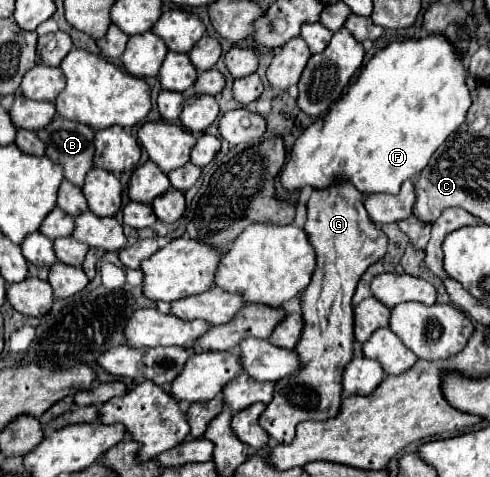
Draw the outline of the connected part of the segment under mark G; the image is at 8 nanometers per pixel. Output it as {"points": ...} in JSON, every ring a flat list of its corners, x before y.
{"points":[[335,183,325,189,315,189,311,193,311,199,307,203,307,223,305,231,311,239,311,245,317,253,317,267,313,271,309,287,305,287,301,297,303,307,303,319,305,319,305,331,301,337,301,343,297,343,295,351,301,355,301,369,293,373,291,377,285,377,277,381,277,391,273,395,273,401,267,405,267,409,259,417,259,425,269,433,271,439,275,439,281,445,287,445,295,437,295,427,301,421,327,421,333,419,333,415,341,409,341,393,343,393,343,371,345,365,353,359,353,293,361,279,361,275,367,271,369,265,377,263,385,251,387,251,387,235,369,219,369,213,363,205,363,195,353,187,353,183]]}

